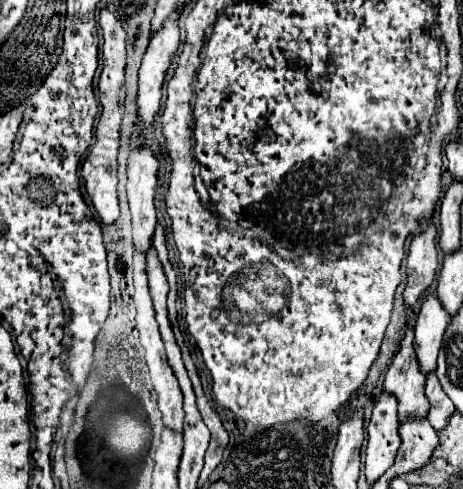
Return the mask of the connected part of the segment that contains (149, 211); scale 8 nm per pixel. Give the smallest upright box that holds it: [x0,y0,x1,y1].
[127,148,159,250]

